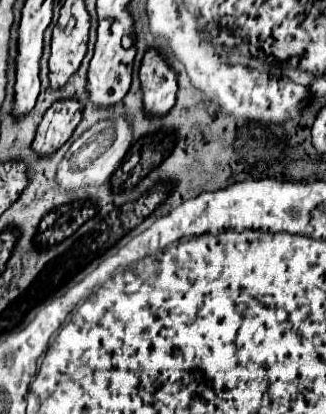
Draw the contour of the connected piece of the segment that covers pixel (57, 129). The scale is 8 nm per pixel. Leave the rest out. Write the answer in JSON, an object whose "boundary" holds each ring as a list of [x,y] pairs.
{"boundary":[[[59,101],[43,115],[33,139],[33,151],[37,155],[55,153],[75,131],[81,121],[81,105],[77,101]]]}

